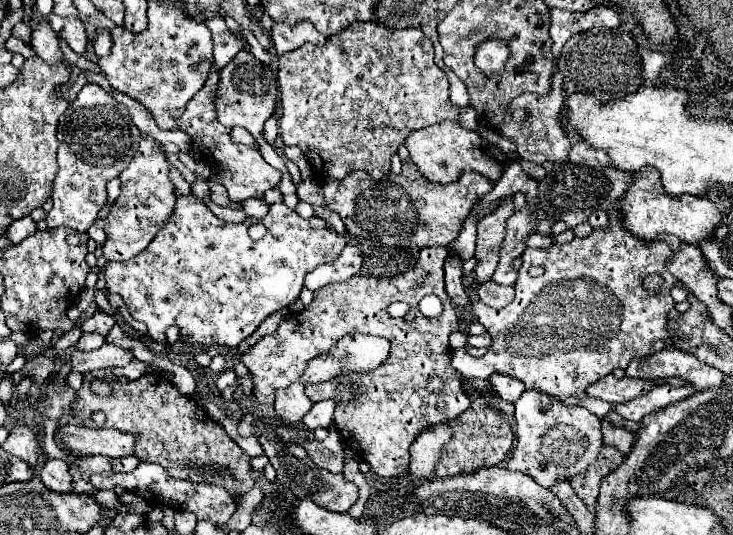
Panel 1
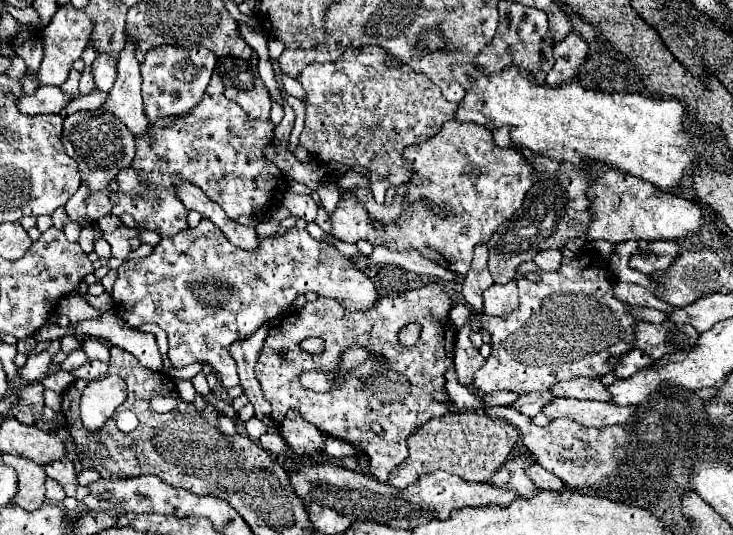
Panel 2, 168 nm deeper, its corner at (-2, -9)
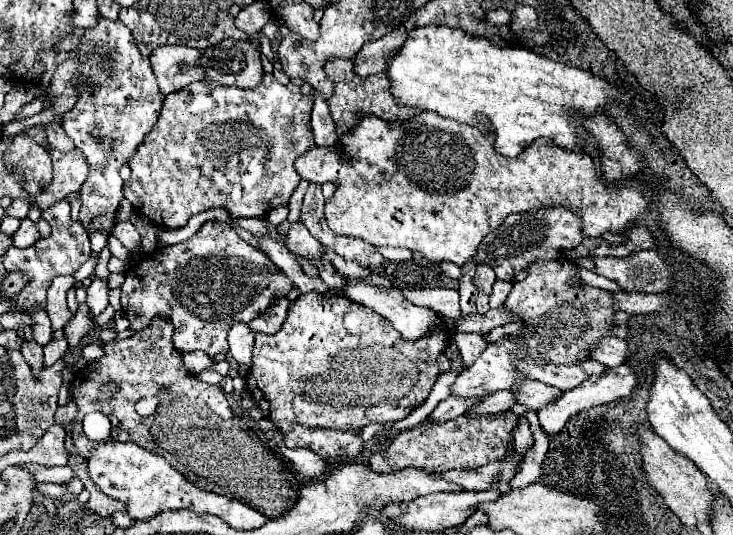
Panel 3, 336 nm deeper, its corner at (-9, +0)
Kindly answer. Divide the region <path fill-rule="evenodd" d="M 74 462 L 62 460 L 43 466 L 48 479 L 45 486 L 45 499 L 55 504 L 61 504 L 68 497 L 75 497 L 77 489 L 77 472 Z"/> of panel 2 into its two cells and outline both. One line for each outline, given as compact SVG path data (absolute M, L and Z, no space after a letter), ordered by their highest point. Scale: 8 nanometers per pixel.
M62 460L43 466L48 478L52 478L60 483L64 493L68 497L75 497L75 491L79 486L74 466L74 462L70 462L69 460Z
M48 478L44 484L45 486L45 499L55 504L61 504L67 497L62 489L62 485L52 478Z

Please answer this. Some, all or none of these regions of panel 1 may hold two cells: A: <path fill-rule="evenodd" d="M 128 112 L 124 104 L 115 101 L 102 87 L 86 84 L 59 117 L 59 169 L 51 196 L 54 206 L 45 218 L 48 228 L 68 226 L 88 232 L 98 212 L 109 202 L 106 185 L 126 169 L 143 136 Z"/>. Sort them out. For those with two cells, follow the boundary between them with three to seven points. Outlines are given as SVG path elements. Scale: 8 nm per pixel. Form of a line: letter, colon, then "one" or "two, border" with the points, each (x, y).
A: one

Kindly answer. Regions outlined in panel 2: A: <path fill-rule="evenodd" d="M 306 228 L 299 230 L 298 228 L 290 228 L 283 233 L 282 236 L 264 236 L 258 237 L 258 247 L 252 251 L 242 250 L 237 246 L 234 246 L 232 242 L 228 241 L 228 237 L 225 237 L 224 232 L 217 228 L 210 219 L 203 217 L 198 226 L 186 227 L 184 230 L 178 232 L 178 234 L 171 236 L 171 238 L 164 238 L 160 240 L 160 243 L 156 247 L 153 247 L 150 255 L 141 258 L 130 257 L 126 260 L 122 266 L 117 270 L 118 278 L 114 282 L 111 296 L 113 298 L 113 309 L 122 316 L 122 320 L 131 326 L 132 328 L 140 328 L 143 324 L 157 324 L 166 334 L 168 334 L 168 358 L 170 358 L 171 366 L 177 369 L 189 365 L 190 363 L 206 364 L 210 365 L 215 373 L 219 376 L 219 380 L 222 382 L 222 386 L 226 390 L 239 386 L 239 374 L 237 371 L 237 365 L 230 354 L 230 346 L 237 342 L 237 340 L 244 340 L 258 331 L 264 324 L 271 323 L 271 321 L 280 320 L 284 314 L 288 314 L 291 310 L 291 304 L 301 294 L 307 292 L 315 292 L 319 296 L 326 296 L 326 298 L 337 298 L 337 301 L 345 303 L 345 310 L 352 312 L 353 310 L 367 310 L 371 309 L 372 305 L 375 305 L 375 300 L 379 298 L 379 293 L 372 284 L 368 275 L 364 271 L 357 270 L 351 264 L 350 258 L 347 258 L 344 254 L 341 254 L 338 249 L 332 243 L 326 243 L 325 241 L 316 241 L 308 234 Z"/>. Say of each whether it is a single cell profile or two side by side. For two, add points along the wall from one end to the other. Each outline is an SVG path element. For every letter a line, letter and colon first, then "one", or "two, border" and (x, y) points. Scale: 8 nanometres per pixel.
A: one

